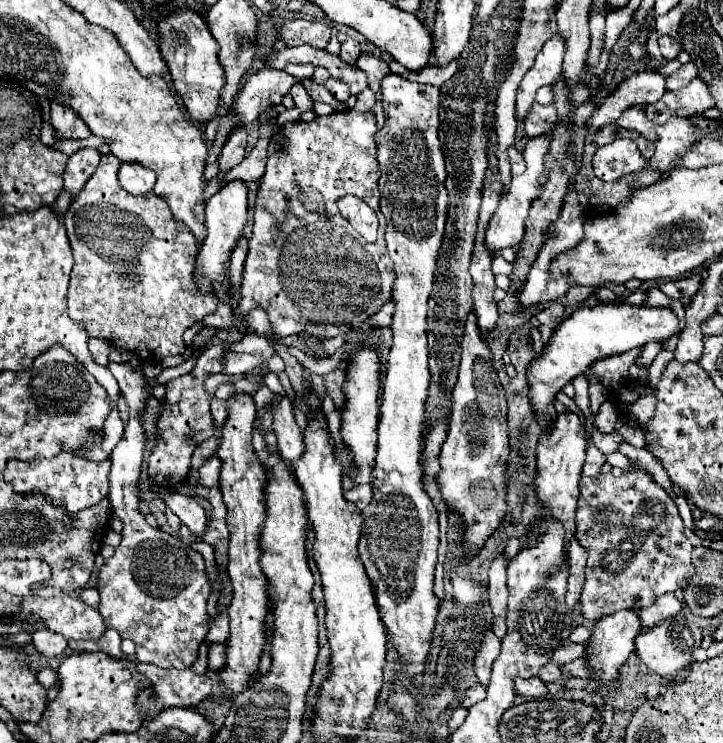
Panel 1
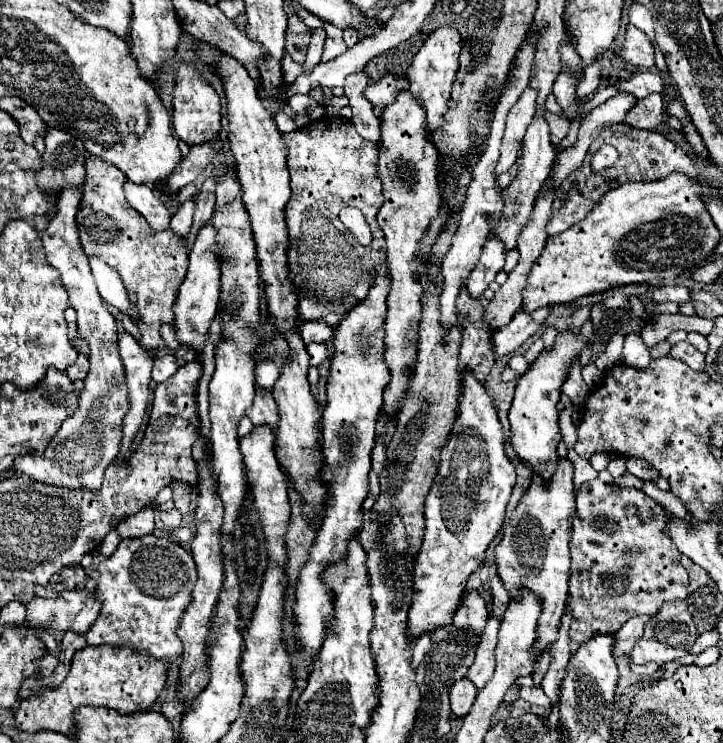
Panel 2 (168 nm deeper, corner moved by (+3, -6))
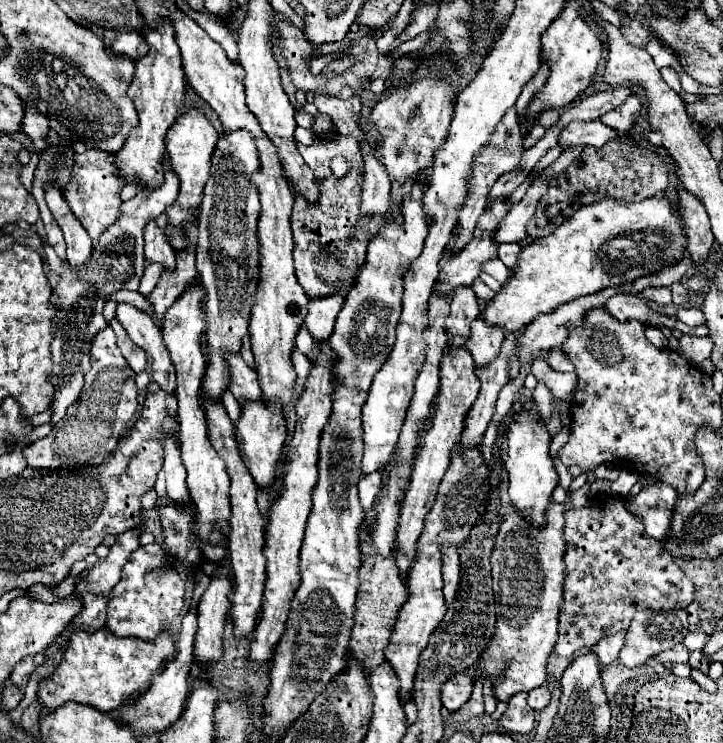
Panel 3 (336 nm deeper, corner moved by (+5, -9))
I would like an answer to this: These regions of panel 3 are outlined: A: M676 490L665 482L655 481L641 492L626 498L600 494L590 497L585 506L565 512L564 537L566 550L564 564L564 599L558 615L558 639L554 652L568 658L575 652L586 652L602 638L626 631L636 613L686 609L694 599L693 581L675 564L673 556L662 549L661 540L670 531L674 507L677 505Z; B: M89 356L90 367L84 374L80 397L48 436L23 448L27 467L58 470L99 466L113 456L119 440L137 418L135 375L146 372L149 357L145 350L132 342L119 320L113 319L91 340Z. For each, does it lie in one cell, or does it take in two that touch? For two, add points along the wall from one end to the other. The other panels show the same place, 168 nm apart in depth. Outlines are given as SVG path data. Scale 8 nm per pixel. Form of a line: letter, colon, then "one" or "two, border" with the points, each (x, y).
A: two, border (624, 498), (625, 504), (644, 523), (645, 532), (649, 536), (660, 540)
B: two, border (108, 326), (113, 330), (118, 350), (135, 374)

